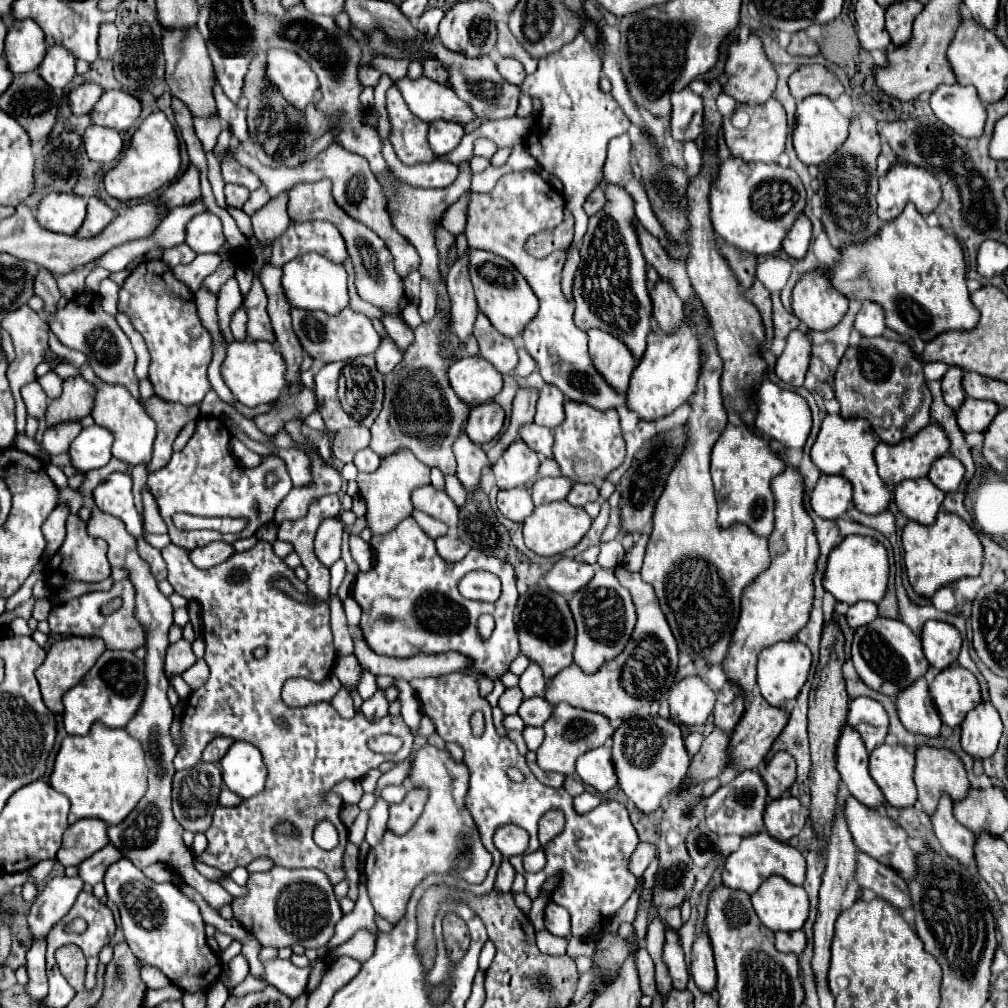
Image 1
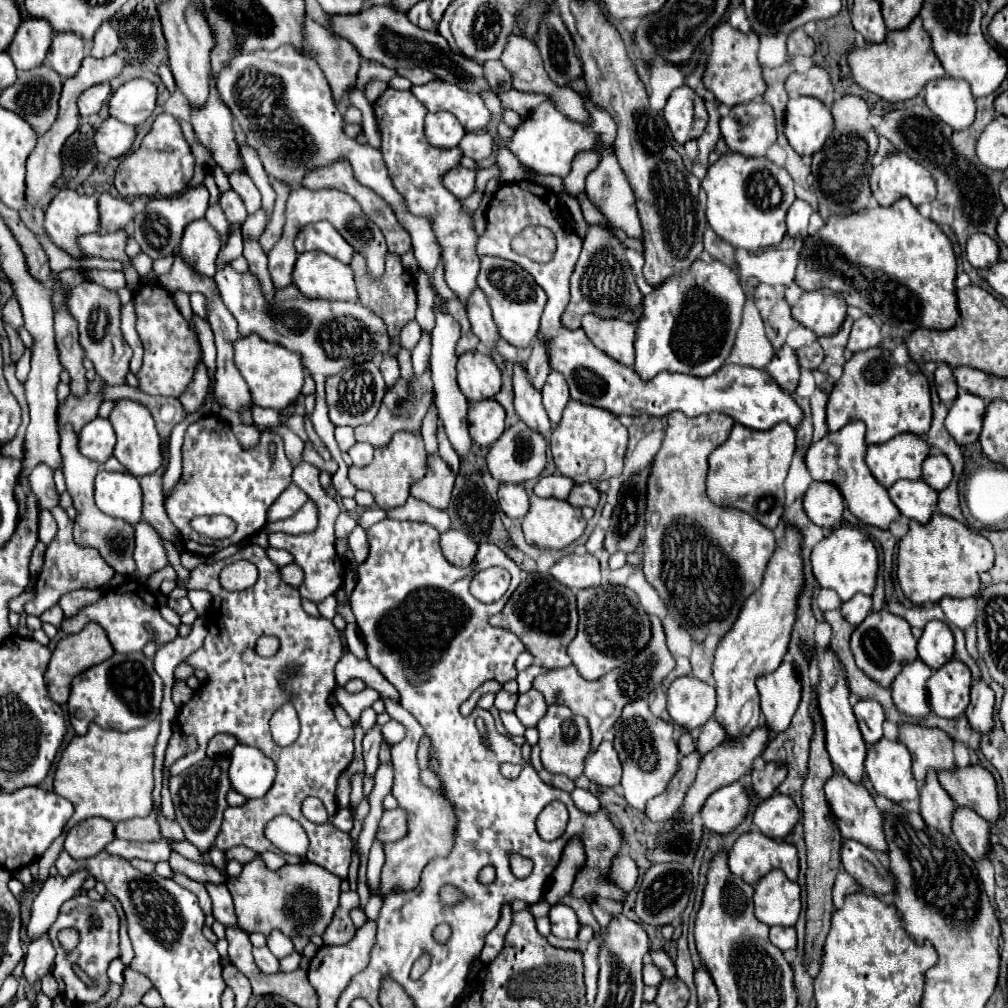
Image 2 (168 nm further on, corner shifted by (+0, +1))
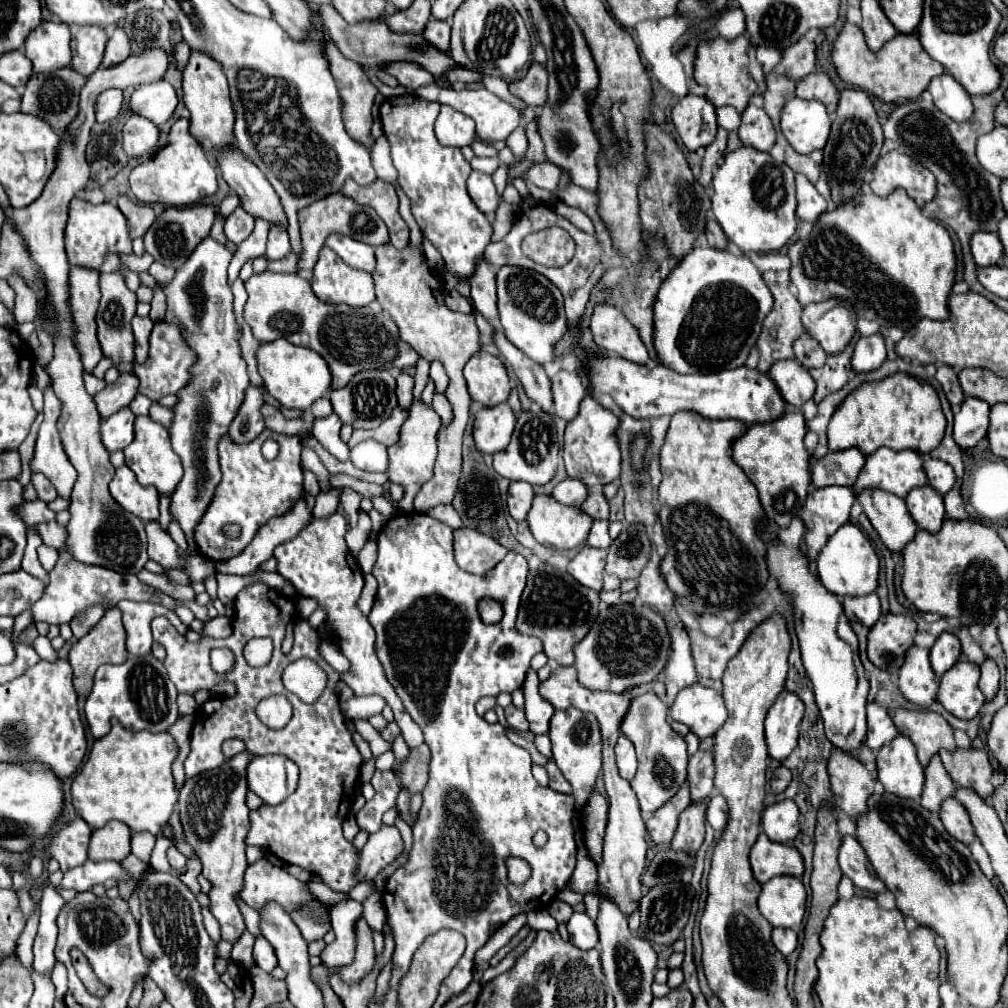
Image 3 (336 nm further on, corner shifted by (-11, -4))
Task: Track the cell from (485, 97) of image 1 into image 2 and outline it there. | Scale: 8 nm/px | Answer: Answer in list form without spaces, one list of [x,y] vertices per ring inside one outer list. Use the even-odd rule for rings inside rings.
[[[370,6],[360,10],[358,14],[328,14],[332,22],[332,32],[340,38],[346,38],[362,58],[380,62],[386,68],[428,68],[436,74],[436,78],[444,82],[458,84],[460,88],[468,92],[482,92],[490,90],[486,84],[486,78],[482,74],[482,64],[476,64],[448,48],[448,42],[432,30],[422,30],[412,26],[412,22],[406,18],[406,14],[396,12],[390,6]]]

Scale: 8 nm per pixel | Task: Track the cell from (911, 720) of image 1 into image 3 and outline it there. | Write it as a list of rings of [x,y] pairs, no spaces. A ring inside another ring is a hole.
[[[913,645],[899,671],[899,689],[907,701],[917,707],[931,707],[937,701],[939,683],[929,665],[929,649]]]

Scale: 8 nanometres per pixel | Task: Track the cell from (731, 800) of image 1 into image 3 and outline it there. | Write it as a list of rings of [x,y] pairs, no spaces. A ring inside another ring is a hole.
[[[721,793],[713,795],[707,807],[707,823],[715,829],[715,831],[723,831],[727,827],[729,821],[729,807],[725,797],[721,797]]]

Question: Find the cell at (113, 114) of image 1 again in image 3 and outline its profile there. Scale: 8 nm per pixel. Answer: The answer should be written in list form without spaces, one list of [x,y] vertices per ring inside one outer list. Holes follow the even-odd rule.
[[[167,81],[145,83],[133,91],[129,107],[135,115],[147,117],[149,121],[155,121],[155,125],[163,125],[177,107],[177,95]]]

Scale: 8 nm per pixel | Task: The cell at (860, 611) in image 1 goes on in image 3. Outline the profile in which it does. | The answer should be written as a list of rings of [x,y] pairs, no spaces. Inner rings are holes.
[[[875,593],[867,595],[867,597],[845,597],[843,609],[845,609],[845,615],[849,621],[859,621],[865,627],[873,627],[881,615],[879,597]]]

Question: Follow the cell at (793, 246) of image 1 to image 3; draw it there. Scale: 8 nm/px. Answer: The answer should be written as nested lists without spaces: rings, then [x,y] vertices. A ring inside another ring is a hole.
[[[797,175],[797,219],[805,223],[815,223],[821,213],[827,211],[827,199],[807,181],[807,177]]]

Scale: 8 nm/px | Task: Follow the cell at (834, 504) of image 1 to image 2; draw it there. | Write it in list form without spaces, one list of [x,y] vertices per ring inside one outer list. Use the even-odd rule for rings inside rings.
[[[812,482],[802,498],[802,506],[806,516],[820,528],[834,528],[834,524],[842,518],[844,498],[836,484],[828,482]]]

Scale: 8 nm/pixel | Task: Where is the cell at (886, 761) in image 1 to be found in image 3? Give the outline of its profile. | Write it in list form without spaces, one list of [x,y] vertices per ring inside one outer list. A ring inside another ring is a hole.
[[[897,735],[891,743],[881,747],[877,755],[877,771],[887,793],[907,799],[921,797],[925,769],[917,761],[915,745],[907,737]]]

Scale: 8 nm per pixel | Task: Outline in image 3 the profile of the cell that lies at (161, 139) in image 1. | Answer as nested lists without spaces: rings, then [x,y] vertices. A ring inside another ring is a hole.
[[[181,117],[169,131],[169,145],[159,149],[151,159],[137,165],[129,175],[129,185],[137,201],[163,205],[193,205],[217,191],[217,175],[203,147],[195,143],[189,131],[189,119]]]

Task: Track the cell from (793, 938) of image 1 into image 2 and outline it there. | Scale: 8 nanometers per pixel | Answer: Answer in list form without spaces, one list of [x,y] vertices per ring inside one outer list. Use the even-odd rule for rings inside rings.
[[[772,926],[770,928],[770,942],[776,948],[780,948],[782,952],[790,950],[790,948],[796,948],[796,930],[794,928],[784,928],[784,926]]]

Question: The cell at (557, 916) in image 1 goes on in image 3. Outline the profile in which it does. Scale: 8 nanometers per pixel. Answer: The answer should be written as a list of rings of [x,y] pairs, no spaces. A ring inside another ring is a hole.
[[[573,913],[573,917],[567,921],[567,931],[571,935],[571,943],[579,949],[593,949],[599,943],[597,927],[587,913]]]

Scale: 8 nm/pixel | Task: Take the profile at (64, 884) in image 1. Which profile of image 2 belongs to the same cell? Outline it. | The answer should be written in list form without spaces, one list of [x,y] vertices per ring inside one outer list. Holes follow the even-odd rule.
[[[48,934],[32,940],[28,944],[28,950],[24,956],[24,970],[22,970],[24,980],[28,984],[36,984],[44,974],[48,974],[52,970],[54,956],[56,956],[56,950],[54,950]]]

